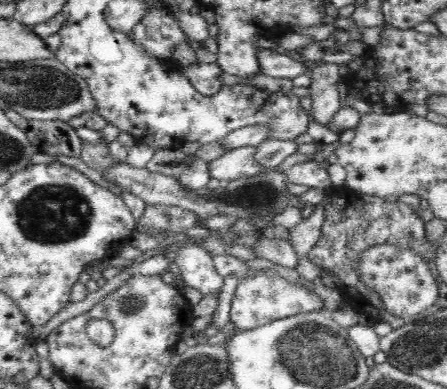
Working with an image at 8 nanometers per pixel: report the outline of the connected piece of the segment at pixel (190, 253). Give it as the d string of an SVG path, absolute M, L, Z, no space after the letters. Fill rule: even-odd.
M193 240L183 243L173 263L182 275L186 286L197 289L197 291L200 291L204 296L215 295L215 293L221 291L223 278L217 273L217 270L215 270L213 258Z

